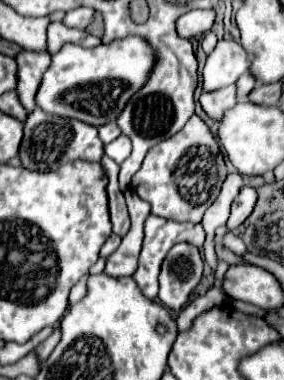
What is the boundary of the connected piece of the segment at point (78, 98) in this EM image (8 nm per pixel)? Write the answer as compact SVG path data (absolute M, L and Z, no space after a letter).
M125 36L95 48L65 44L53 54L53 62L43 76L37 92L37 106L49 114L77 118L91 126L115 122L131 96L147 84L147 76L155 62L155 48L143 36Z

